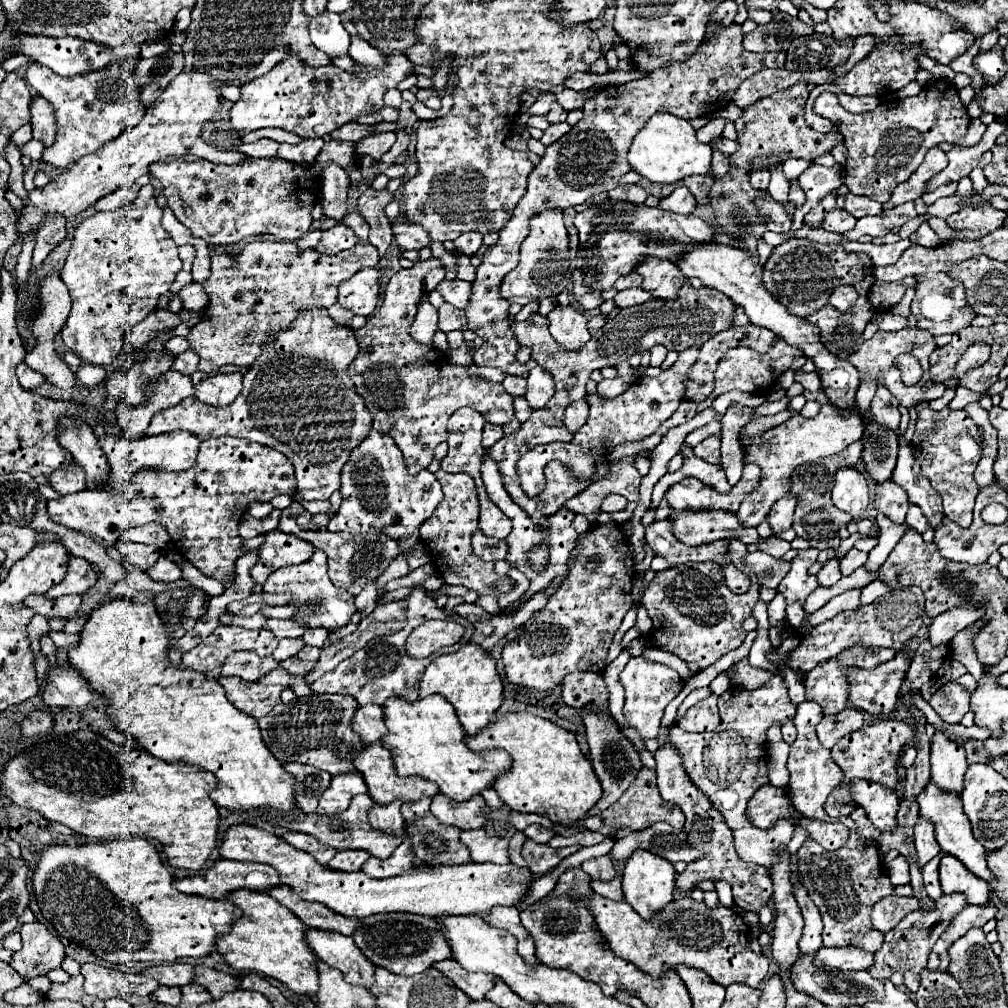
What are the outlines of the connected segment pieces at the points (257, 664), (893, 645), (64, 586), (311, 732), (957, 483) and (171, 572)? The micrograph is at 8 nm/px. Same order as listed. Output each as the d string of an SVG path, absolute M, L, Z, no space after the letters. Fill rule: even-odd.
M238 651L222 665L222 675L240 675L244 681L256 681L260 675L272 671L278 663L272 657L258 657L252 651Z
M902 587L886 593L870 605L858 607L856 611L840 611L836 617L820 623L806 635L800 645L792 651L788 665L796 671L812 671L818 663L828 661L850 647L890 647L894 651L904 651L912 637L924 623L924 595L920 587Z
M70 555L66 577L56 587L48 589L44 593L44 597L58 599L58 597L70 595L70 593L80 593L82 595L96 583L96 577L98 577L98 573L96 573L96 569L92 569L92 563L88 563L86 559Z
M308 695L298 697L290 705L278 703L264 719L260 719L260 731L266 747L280 763L298 761L332 775L356 771L354 759L366 747L362 737L352 729L352 717L356 713L356 699L346 695Z
M920 403L916 405L916 413L916 431L910 445L922 467L922 475L928 477L930 485L940 493L944 501L944 515L960 527L970 527L974 499L978 495L972 473L982 451L978 443L978 427L964 411L950 411L946 407L942 411L934 411L928 403Z
M160 557L156 563L154 563L154 567L150 567L148 571L146 571L154 581L158 581L158 583L174 583L174 581L180 581L182 579L182 571L180 571L180 567L176 565L176 563L172 563L168 557Z

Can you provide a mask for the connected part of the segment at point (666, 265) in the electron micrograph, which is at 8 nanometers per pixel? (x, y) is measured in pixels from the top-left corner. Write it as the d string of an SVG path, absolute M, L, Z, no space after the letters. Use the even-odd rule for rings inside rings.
M646 257L634 267L634 273L644 279L644 289L658 299L676 299L678 289L686 283L684 275L680 275L680 269L668 259Z

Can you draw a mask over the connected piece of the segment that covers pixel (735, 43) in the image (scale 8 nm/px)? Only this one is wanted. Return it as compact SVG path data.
M712 23L718 31L712 37L700 43L700 51L692 55L692 59L684 63L670 63L668 67L660 67L660 71L652 71L642 79L628 81L620 85L620 95L616 95L616 87L602 89L594 99L584 103L584 117L556 143L552 143L546 153L540 157L540 163L528 175L526 195L516 205L510 221L500 229L500 239L496 245L486 247L482 255L482 263L476 269L476 279L472 283L472 295L466 307L468 319L492 319L492 345L482 345L474 351L472 361L476 365L488 365L502 369L510 375L528 375L528 367L520 365L516 359L518 343L510 331L508 307L506 299L500 297L498 287L508 271L512 271L518 263L518 249L522 241L528 237L530 219L548 209L566 209L578 203L584 203L592 195L610 191L618 185L620 177L630 171L626 153L644 123L660 109L670 111L682 119L694 117L710 117L714 111L726 107L732 99L736 87L764 67L784 67L786 53L750 53L742 47L742 27L738 23L730 23L728 27L720 23Z

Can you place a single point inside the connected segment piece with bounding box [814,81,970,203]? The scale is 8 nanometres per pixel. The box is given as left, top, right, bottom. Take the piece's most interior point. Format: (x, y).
(885, 146)

